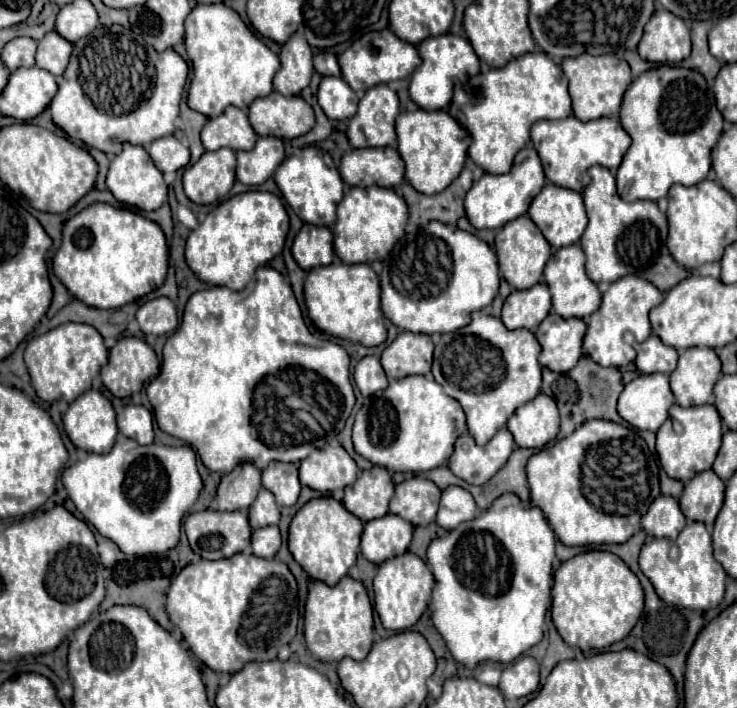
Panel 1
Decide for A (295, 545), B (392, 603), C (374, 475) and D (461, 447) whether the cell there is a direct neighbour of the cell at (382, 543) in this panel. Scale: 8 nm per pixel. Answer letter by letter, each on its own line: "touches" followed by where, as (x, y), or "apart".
A: touches (360, 537)
B: touches (393, 557)
C: touches (376, 517)
D: apart

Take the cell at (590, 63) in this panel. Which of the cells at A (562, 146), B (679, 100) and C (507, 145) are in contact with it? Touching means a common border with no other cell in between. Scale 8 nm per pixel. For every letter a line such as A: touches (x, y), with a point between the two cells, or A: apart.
A: touches (592, 119)
B: touches (623, 97)
C: touches (567, 86)

